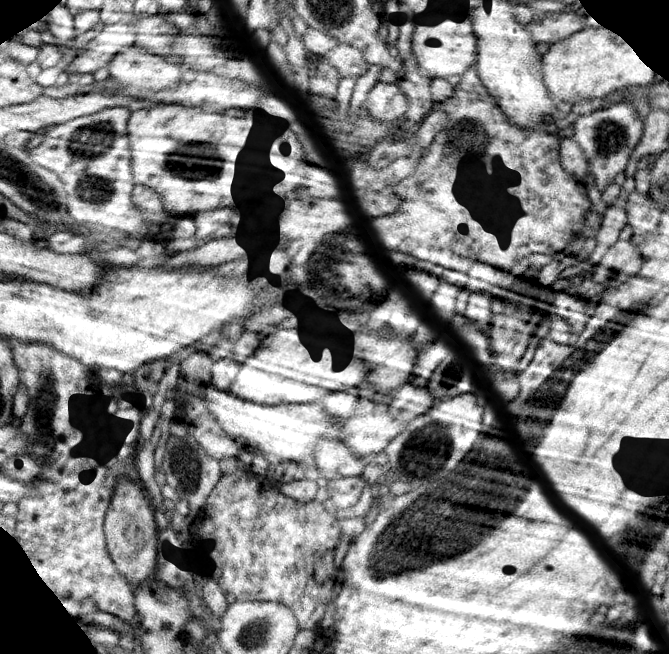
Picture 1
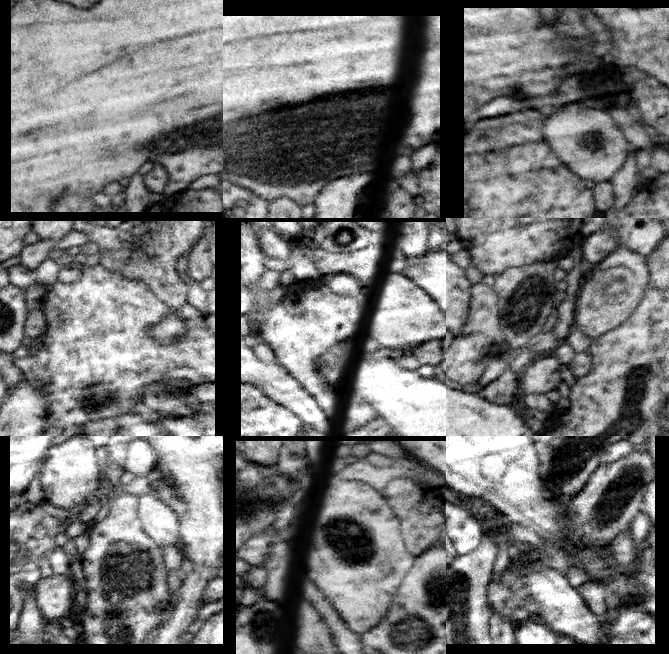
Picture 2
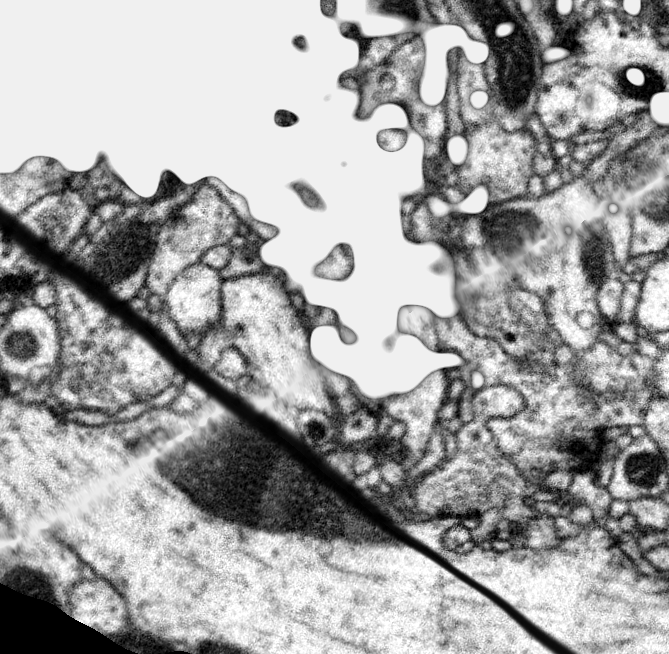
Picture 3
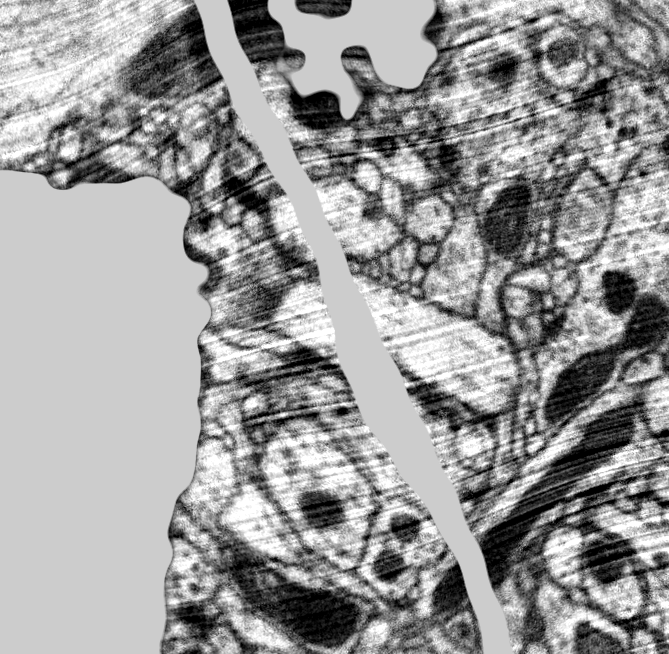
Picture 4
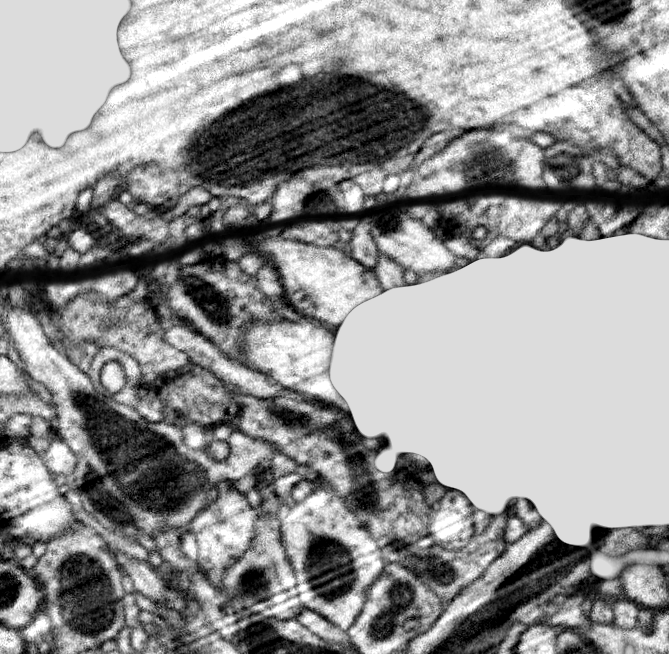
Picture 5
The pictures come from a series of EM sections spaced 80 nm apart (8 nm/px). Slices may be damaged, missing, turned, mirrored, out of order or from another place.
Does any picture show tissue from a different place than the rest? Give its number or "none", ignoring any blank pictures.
none

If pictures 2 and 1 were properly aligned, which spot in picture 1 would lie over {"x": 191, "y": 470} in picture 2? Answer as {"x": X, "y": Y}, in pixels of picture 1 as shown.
{"x": 351, "y": 116}

